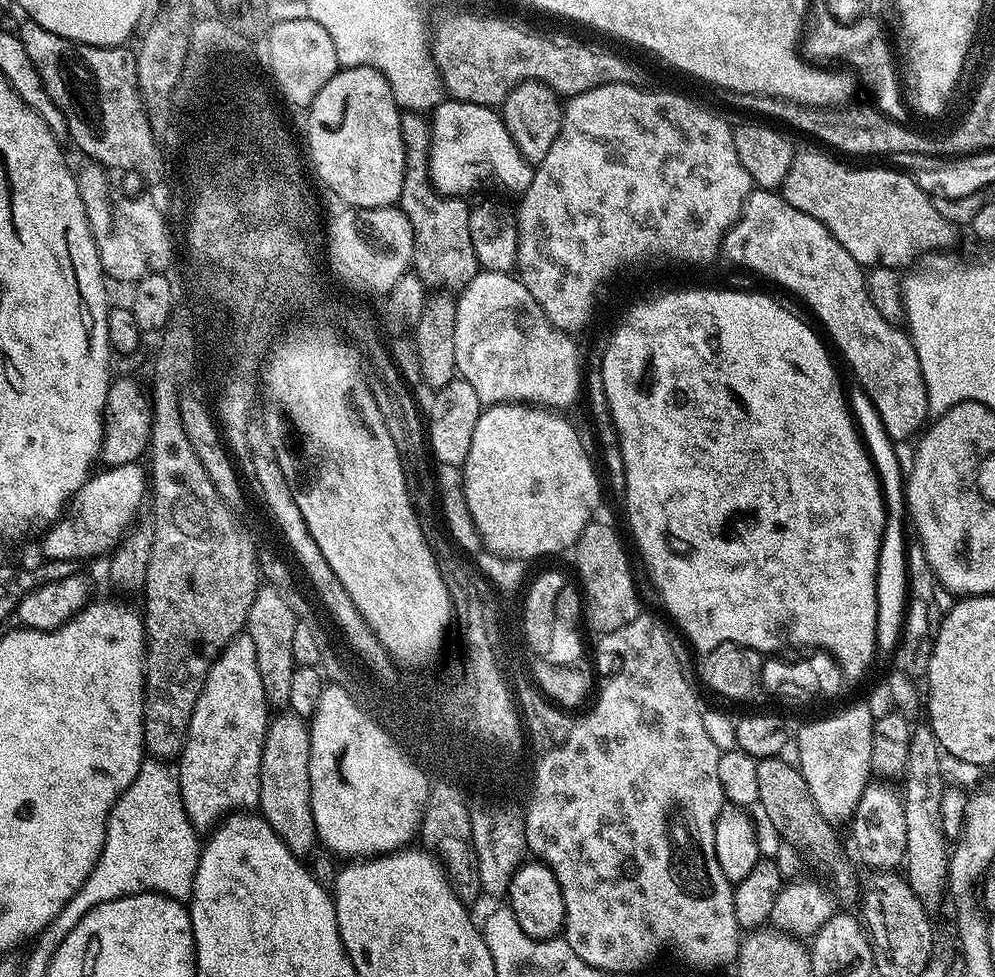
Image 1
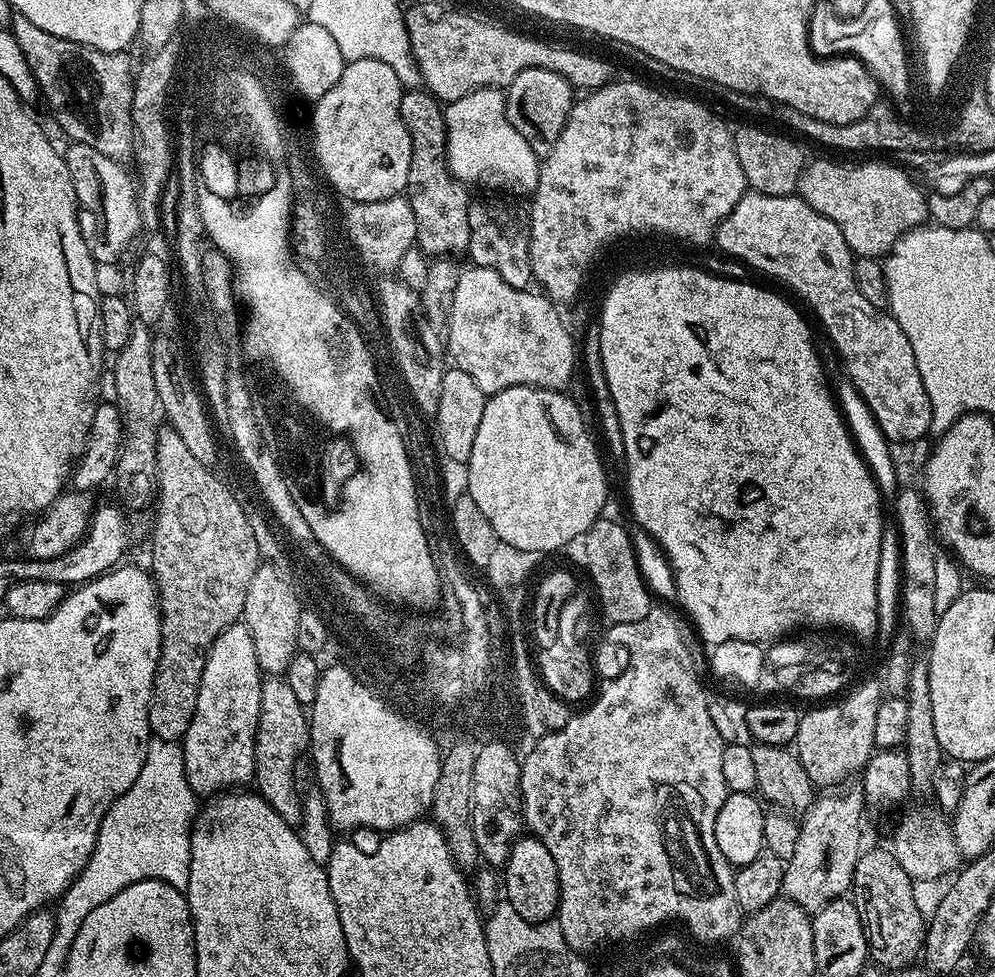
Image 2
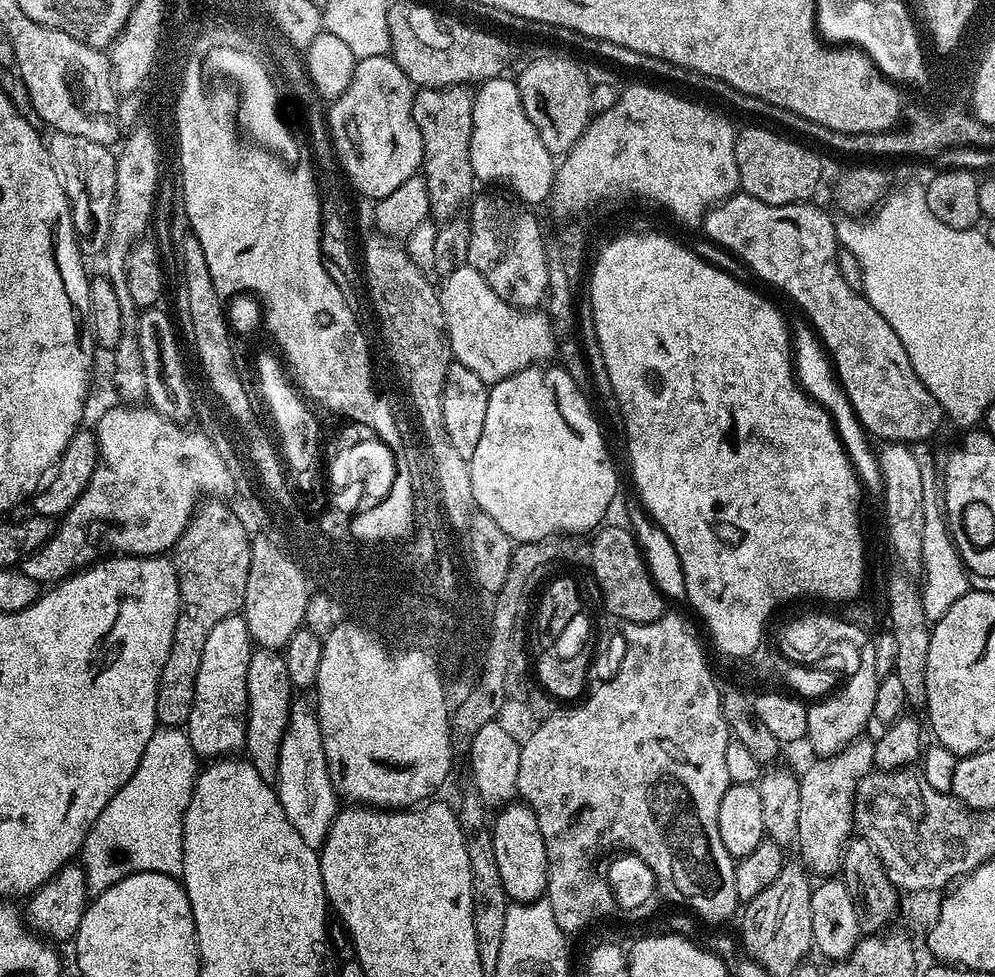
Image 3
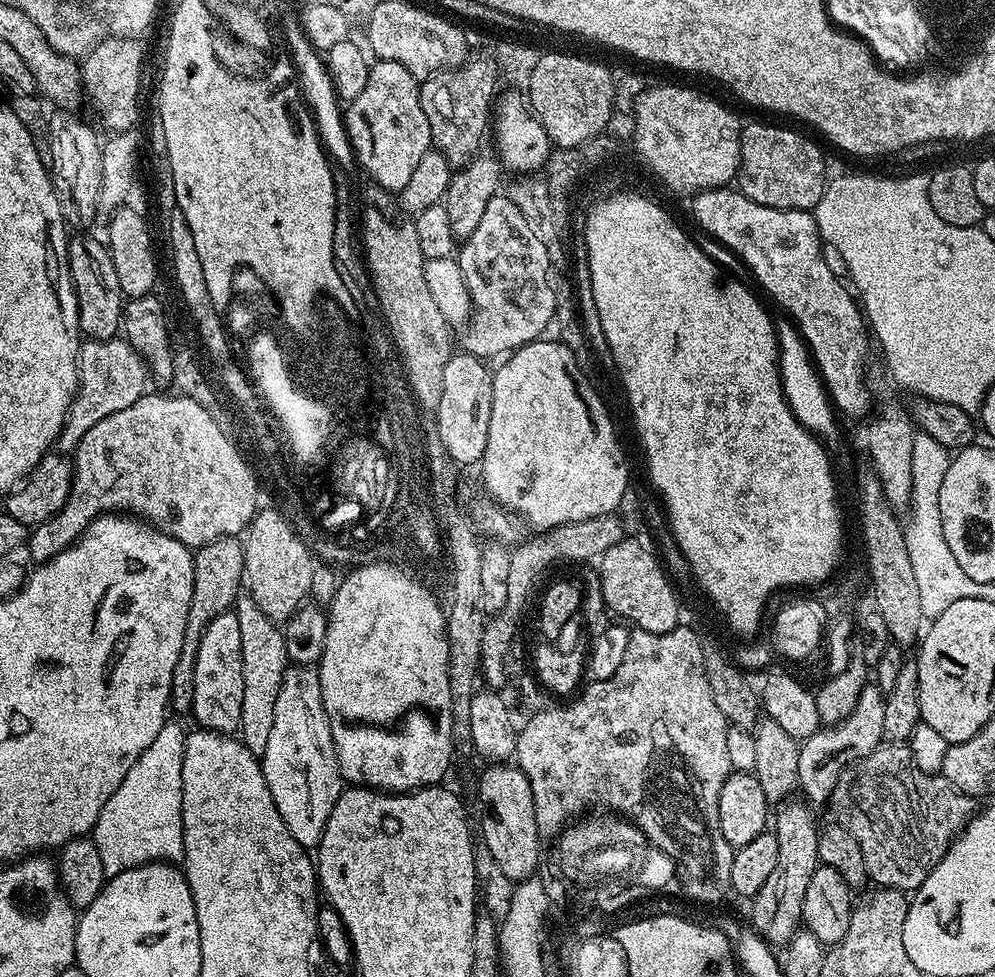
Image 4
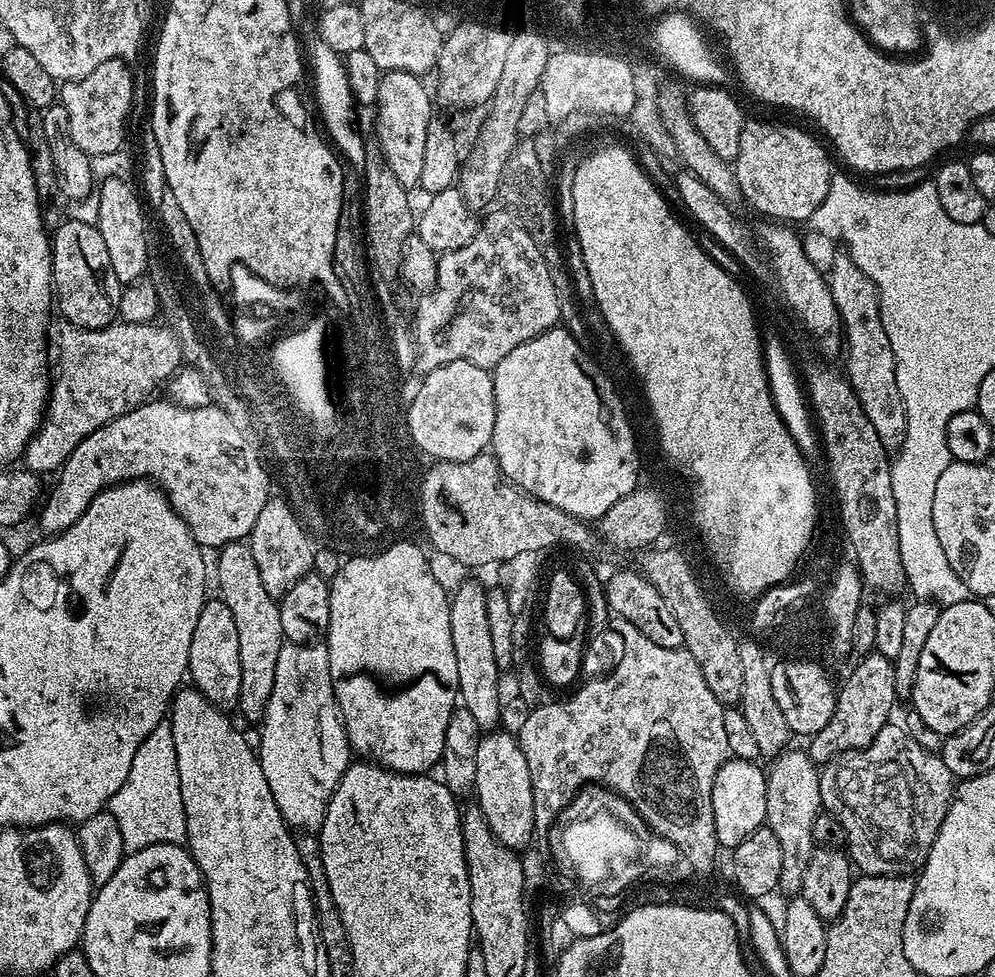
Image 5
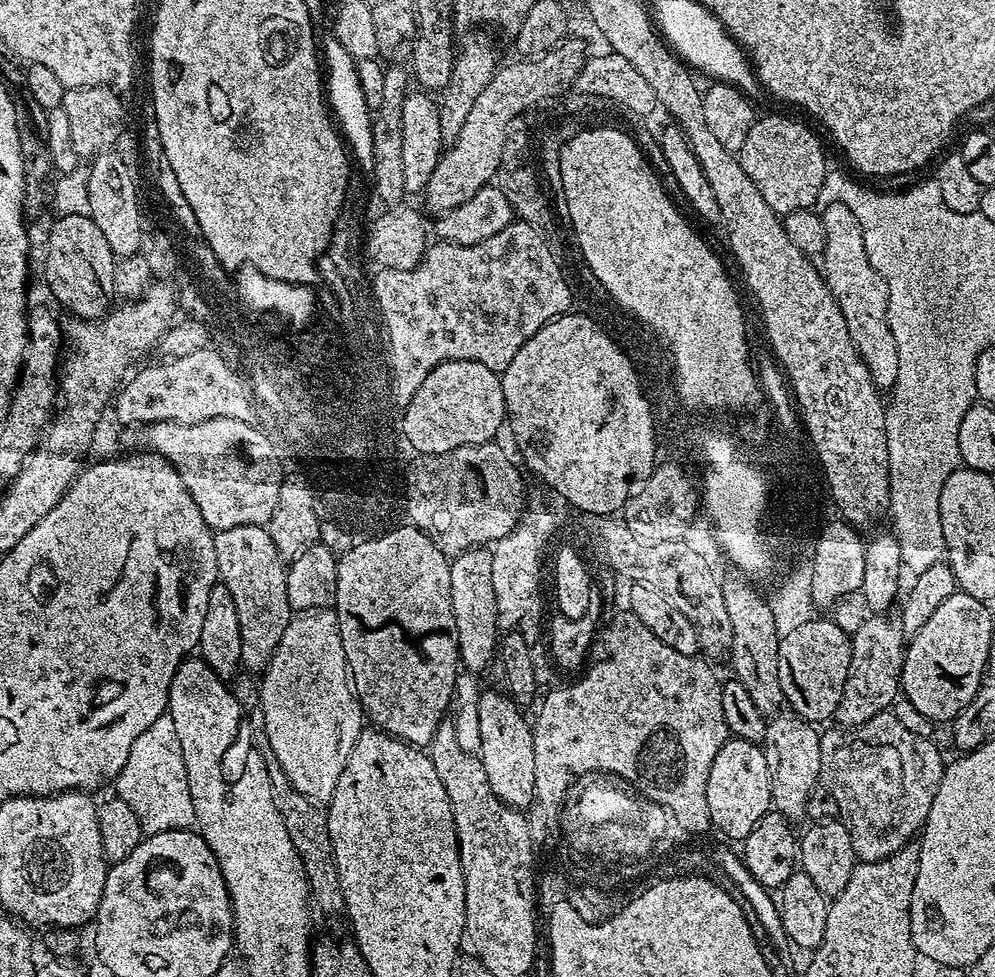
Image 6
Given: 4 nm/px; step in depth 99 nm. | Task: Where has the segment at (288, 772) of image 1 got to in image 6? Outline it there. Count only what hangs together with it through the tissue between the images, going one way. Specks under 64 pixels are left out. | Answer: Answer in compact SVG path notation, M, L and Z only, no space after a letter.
M234 526L225 532L216 532L212 537L212 560L214 572L233 602L237 615L240 668L267 668L282 634L290 619L290 609L284 586L285 565L276 552L267 527Z

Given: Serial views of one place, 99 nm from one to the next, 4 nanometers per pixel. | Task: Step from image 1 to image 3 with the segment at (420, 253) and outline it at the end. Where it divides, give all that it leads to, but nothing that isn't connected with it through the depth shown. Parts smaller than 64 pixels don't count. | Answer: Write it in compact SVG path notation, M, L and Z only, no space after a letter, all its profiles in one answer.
M453 84L447 88L420 88L412 97L414 122L422 134L422 175L430 194L430 216L436 222L459 217L460 207L464 203L465 207L473 195L474 177L470 162L473 95L471 87Z

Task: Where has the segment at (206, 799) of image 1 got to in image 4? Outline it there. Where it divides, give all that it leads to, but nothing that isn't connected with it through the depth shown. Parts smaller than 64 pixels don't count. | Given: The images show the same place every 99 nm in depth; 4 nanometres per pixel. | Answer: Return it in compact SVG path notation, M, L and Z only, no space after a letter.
M235 611L218 614L206 626L200 636L196 661L192 671L192 706L190 716L197 720L201 729L209 732L236 734L242 718L242 633L238 630Z

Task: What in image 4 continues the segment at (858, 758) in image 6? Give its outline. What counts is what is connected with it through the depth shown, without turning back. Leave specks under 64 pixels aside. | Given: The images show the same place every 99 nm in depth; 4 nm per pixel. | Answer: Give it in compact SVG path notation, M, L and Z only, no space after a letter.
M884 742L859 761L852 800L868 819L872 836L859 837L864 869L873 885L915 890L963 832L978 804L952 787L942 774L918 770L904 742Z

